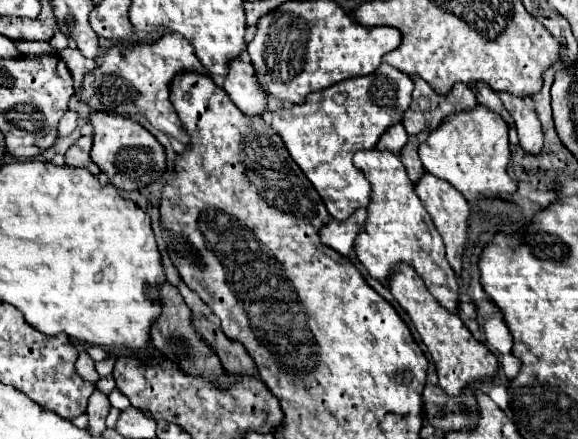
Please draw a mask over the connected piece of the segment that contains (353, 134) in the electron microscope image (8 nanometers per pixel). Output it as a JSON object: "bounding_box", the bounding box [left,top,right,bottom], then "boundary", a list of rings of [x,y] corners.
{"bounding_box":[270,64,414,220],"boundary":[[[380,64],[380,68],[372,74],[368,74],[368,76],[342,80],[342,82],[330,86],[330,88],[312,92],[306,98],[304,104],[286,106],[286,108],[280,108],[280,110],[272,112],[272,122],[270,124],[272,124],[274,132],[284,140],[284,146],[288,148],[292,160],[302,168],[306,178],[314,184],[314,188],[322,196],[322,200],[324,200],[328,212],[332,214],[332,218],[346,220],[350,214],[354,214],[354,210],[370,204],[370,184],[366,182],[364,172],[360,168],[352,166],[352,156],[358,150],[374,150],[380,136],[390,126],[400,122],[402,114],[410,106],[412,90],[414,90],[414,82],[408,74],[402,74],[400,70],[396,70],[388,64]]]}

